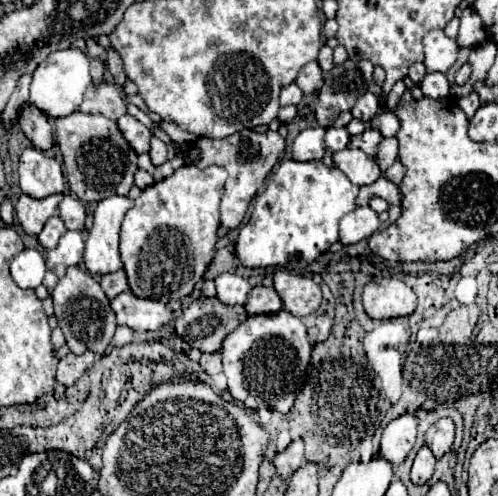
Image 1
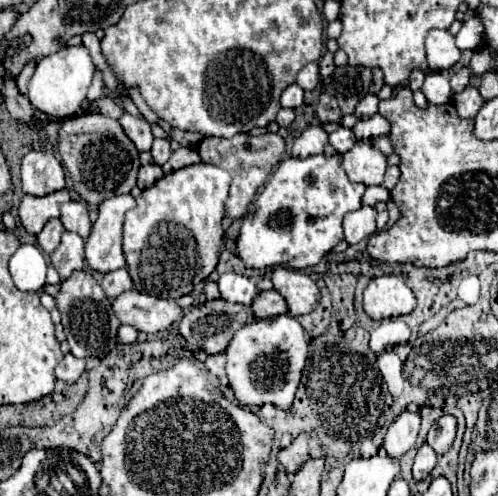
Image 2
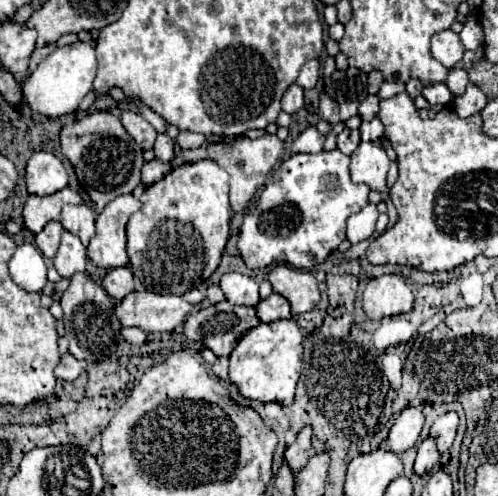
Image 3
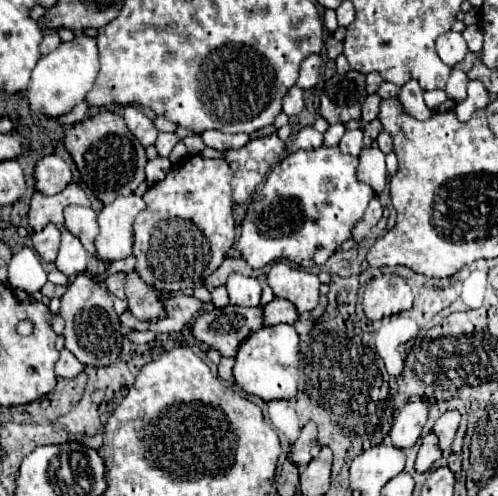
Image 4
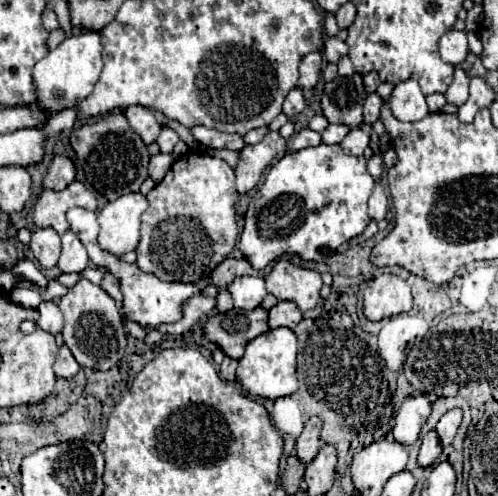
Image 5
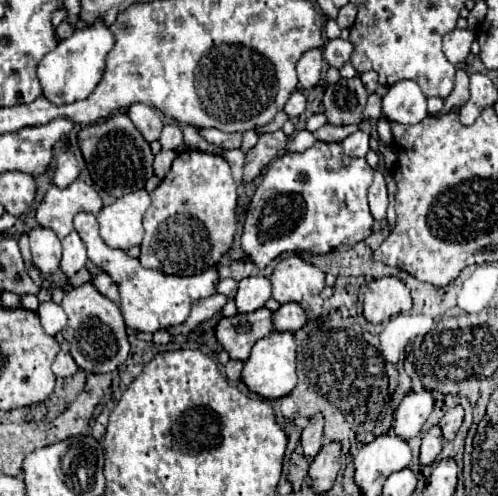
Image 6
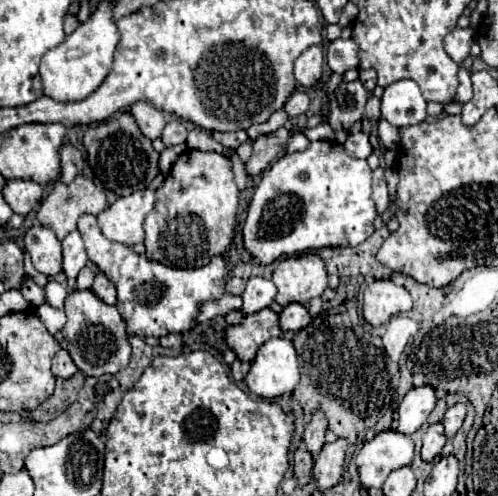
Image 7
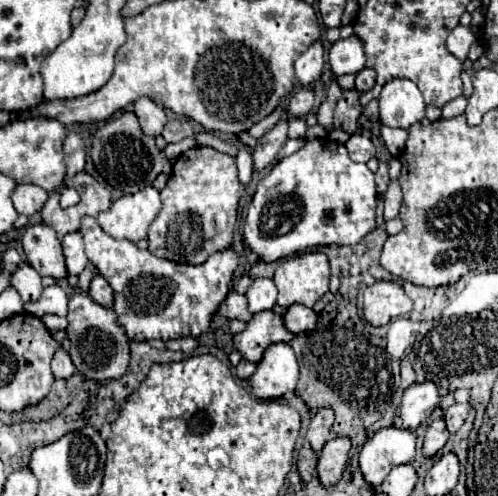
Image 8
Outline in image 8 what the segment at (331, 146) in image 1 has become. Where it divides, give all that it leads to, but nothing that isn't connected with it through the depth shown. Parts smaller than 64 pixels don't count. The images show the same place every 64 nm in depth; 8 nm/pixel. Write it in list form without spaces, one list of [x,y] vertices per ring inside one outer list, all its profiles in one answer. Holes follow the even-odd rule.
[[[360,132],[350,136],[350,140],[346,142],[346,150],[348,150],[350,158],[356,160],[356,162],[368,162],[376,154],[376,148],[374,148],[372,140],[368,136],[360,134]]]

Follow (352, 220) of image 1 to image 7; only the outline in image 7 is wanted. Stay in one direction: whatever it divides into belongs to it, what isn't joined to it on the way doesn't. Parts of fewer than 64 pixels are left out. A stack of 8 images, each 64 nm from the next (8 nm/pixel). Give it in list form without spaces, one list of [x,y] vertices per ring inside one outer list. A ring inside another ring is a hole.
[[[378,168],[374,170],[374,178],[372,178],[372,200],[376,204],[376,212],[384,214],[384,210],[388,208],[390,200],[388,200],[388,190],[386,190],[386,178],[384,178],[384,170]]]

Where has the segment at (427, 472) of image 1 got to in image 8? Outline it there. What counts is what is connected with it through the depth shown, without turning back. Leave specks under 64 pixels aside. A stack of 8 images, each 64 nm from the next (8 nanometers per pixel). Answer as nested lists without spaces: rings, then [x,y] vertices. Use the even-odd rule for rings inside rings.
[[[442,418],[434,420],[434,422],[428,426],[428,430],[426,430],[422,454],[424,454],[426,458],[436,456],[436,454],[444,448],[444,444],[446,444],[446,440],[448,440],[448,438],[450,438],[450,432],[446,430],[444,420],[442,420]]]

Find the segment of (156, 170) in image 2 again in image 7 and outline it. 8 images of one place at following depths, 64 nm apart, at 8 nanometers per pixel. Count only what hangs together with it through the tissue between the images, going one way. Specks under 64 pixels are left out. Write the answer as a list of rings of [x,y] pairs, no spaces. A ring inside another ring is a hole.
[[[180,144],[180,146],[172,146],[172,148],[166,148],[162,154],[160,154],[160,172],[162,174],[168,174],[174,160],[186,150],[186,144]]]

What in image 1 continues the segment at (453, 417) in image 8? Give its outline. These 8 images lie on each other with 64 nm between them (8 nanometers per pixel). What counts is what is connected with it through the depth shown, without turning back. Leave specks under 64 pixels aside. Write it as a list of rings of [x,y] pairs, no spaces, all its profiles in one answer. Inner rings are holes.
[[[442,418],[430,426],[426,432],[426,446],[432,450],[436,458],[442,458],[454,442],[454,424],[450,418]]]

